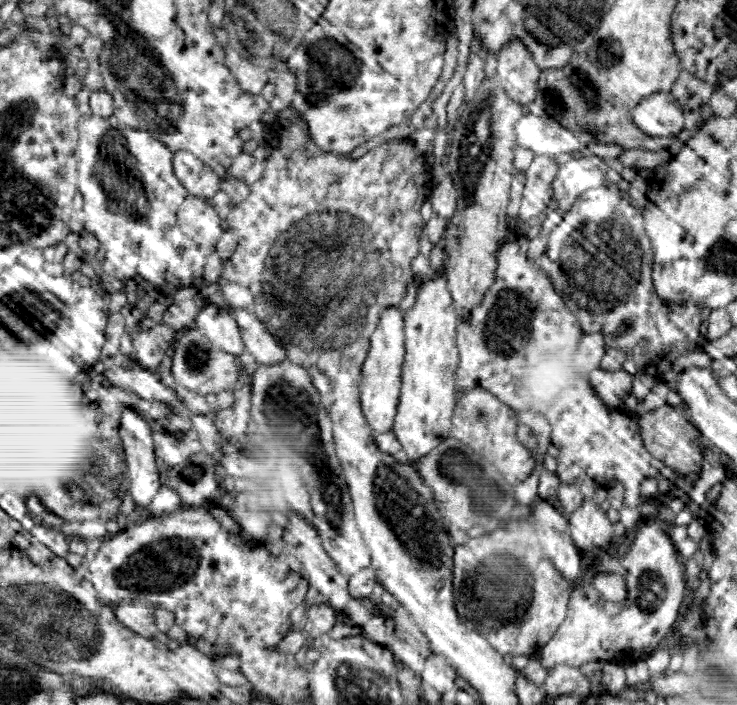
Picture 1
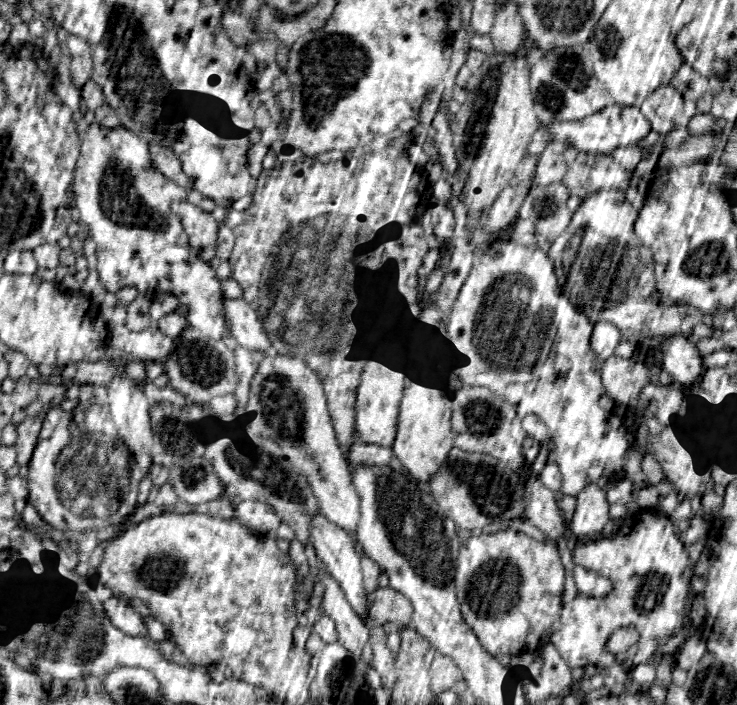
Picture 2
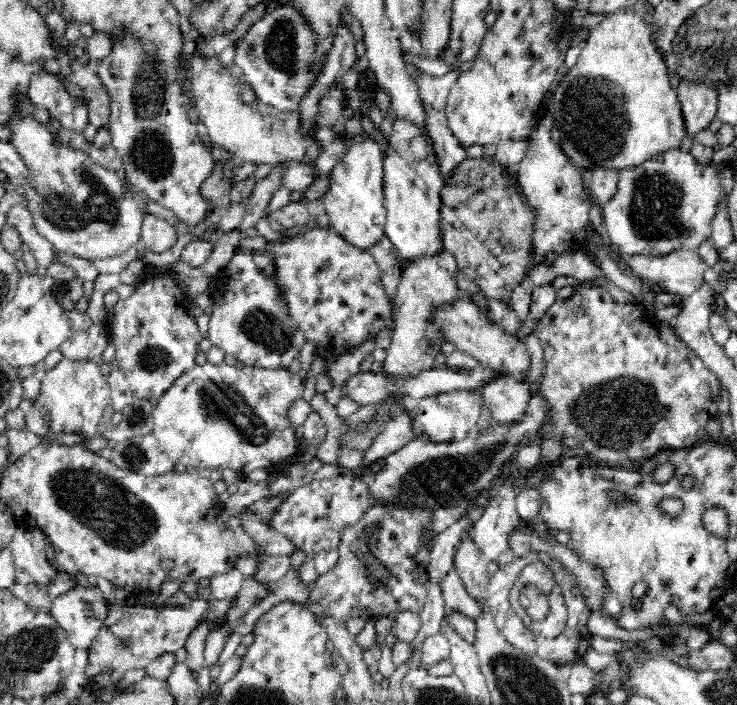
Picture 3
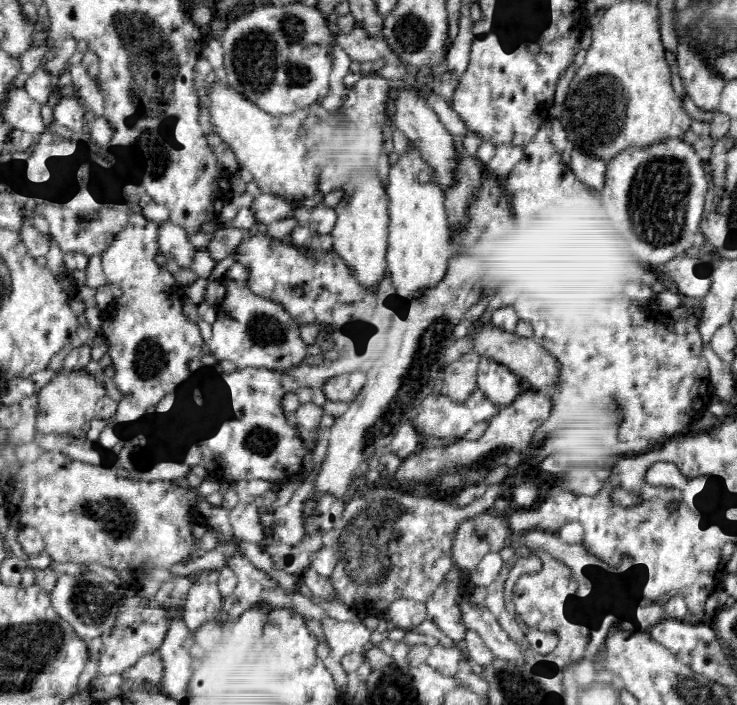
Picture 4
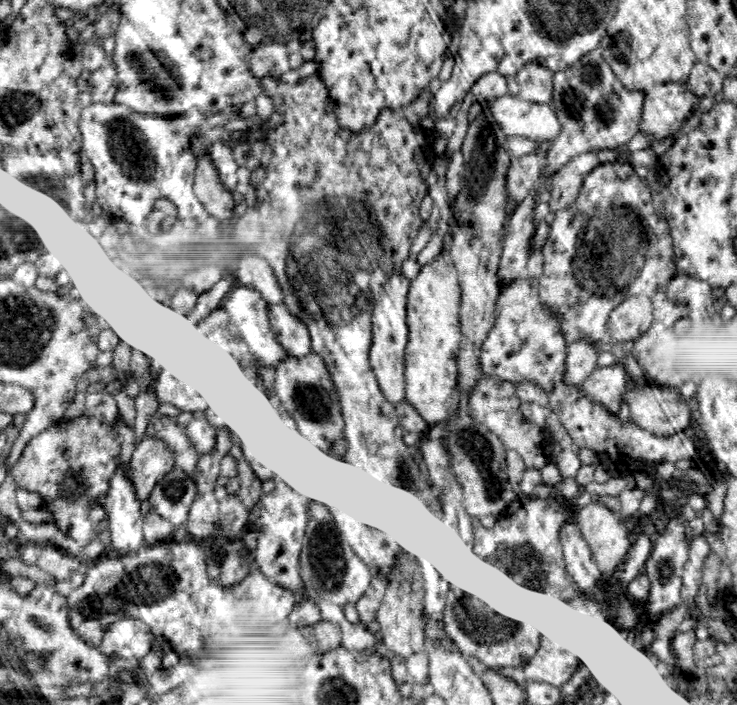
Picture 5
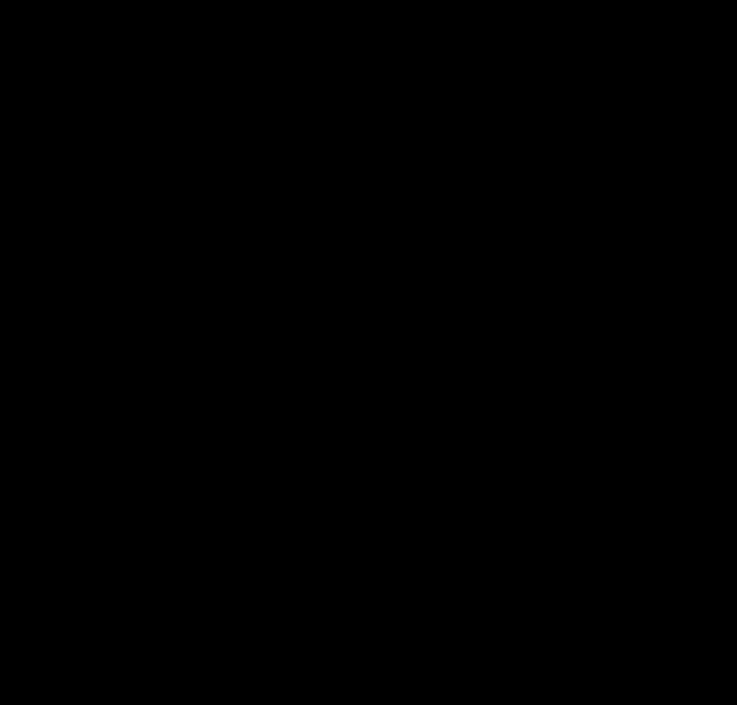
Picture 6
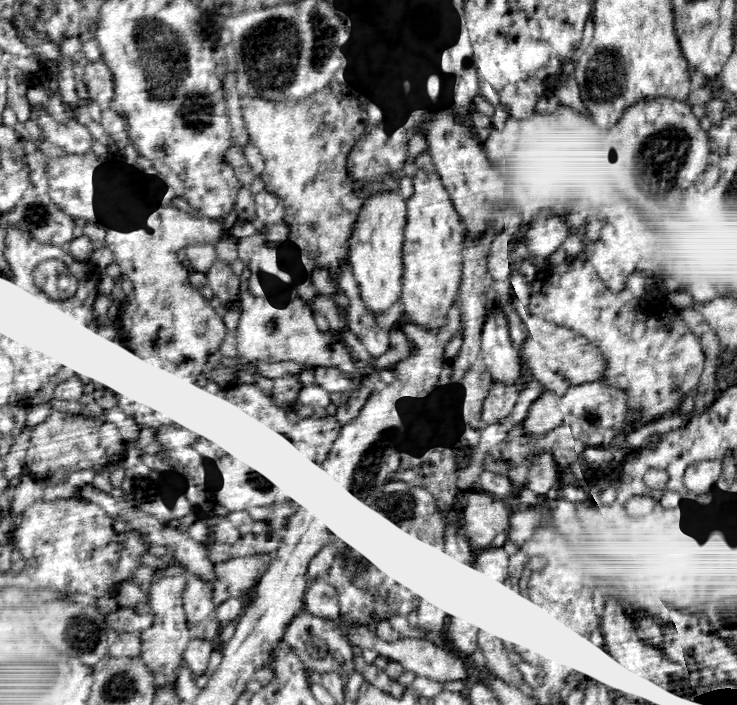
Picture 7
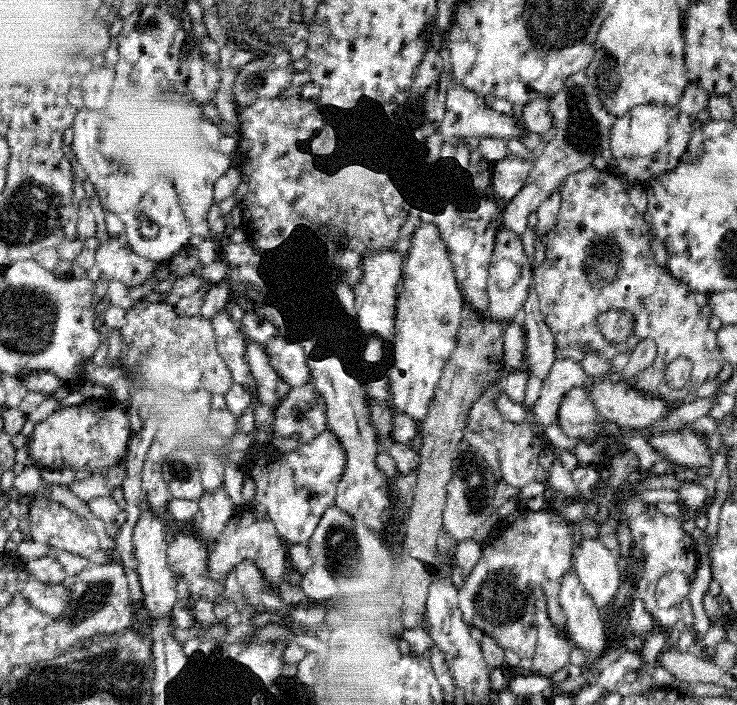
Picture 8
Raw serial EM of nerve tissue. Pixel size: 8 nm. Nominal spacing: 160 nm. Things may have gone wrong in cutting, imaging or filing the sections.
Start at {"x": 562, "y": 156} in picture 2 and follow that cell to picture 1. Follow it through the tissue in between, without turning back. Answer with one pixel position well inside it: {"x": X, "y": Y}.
{"x": 540, "y": 174}

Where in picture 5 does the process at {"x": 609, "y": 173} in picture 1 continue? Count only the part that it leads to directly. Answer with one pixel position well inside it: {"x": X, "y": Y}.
{"x": 566, "y": 185}

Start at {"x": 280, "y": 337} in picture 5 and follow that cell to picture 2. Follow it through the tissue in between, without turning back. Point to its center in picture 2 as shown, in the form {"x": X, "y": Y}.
{"x": 242, "y": 322}

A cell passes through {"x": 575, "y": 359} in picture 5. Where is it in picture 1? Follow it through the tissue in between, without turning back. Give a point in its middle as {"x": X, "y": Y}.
{"x": 591, "y": 350}

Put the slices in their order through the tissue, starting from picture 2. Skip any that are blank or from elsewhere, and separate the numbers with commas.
2, 1, 5, 8, 7, 4, 3

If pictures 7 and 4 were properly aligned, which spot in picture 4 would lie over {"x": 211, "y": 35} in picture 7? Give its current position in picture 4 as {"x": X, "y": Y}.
{"x": 197, "y": 43}

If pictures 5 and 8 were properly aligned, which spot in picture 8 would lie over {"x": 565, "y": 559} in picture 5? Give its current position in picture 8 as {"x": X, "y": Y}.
{"x": 554, "y": 573}

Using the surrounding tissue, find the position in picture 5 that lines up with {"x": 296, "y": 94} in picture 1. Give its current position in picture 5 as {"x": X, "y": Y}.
{"x": 314, "y": 71}

